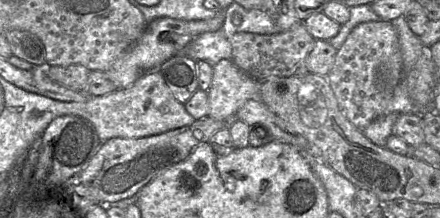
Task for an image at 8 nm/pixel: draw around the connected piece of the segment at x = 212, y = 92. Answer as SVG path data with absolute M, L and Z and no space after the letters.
M224 59L213 67L208 92L208 117L219 121L233 120L238 110L249 100L259 100L260 81L241 71L232 60Z

